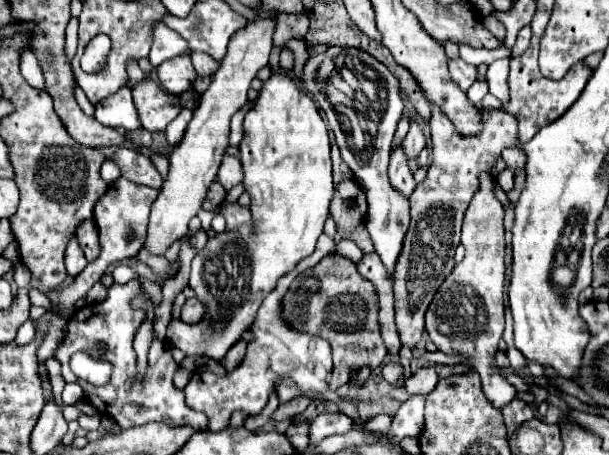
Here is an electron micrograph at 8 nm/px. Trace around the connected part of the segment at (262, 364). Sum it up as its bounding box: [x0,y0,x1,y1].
[183,234,335,430]

